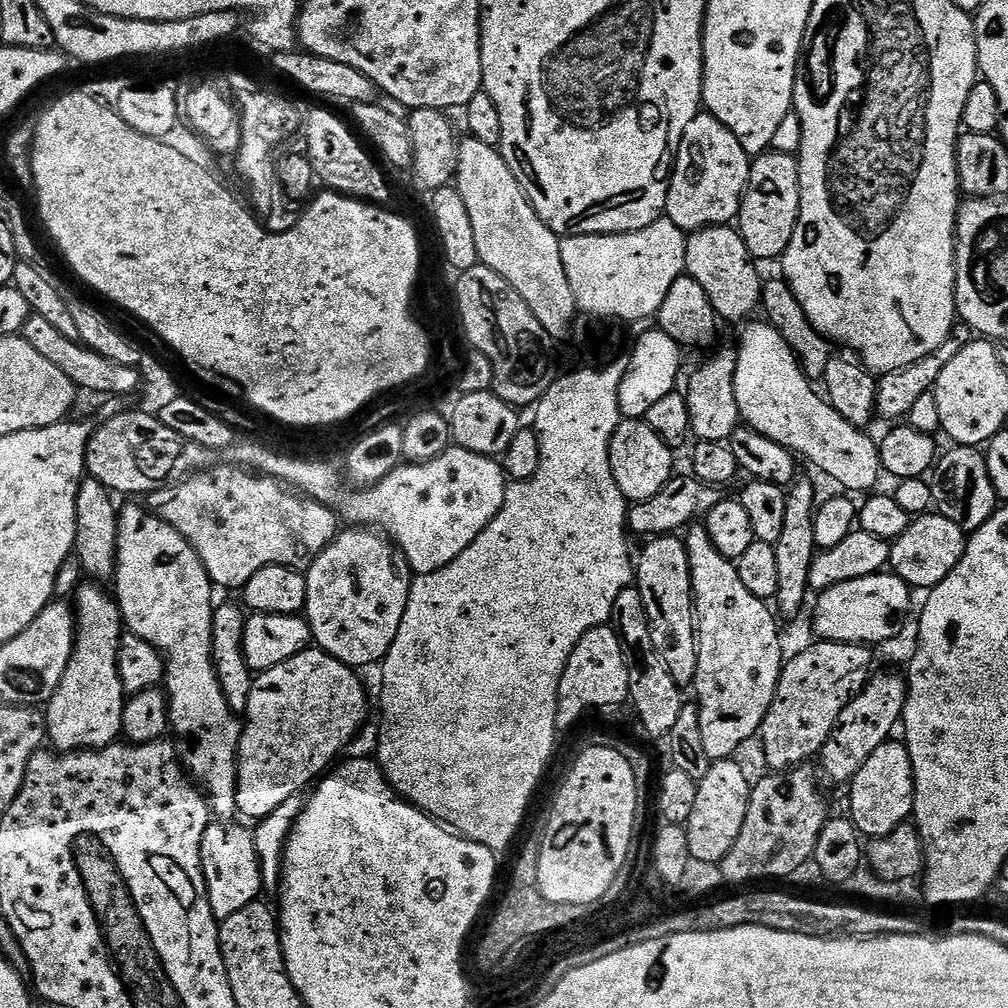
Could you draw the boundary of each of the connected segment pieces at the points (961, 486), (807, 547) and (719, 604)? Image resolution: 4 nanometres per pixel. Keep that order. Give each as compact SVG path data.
M952 446L949 449L945 456L943 453L939 457L938 463L930 476L934 508L939 515L950 518L950 522L954 522L957 526L963 528L965 533L971 534L977 532L994 515L998 507L998 497L994 490L994 482L990 482L988 458L976 446Z
M797 479L787 489L786 518L782 522L782 534L776 543L776 557L778 558L778 590L774 597L775 607L779 615L793 618L805 607L804 599L810 595L809 578L811 566L818 557L818 549L814 542L814 524L818 499L816 488L808 480Z
M693 523L684 541L691 568L699 650L694 691L700 707L702 742L707 756L715 762L731 759L742 742L759 733L784 665L782 630L775 611L747 590L738 578L735 563L714 546L707 525Z

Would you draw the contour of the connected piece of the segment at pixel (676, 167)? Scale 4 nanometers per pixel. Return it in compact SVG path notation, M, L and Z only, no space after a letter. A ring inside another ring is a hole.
M707 110L686 126L686 134L682 134L680 149L676 152L676 162L672 166L672 175L668 181L668 197L664 207L666 219L674 222L686 234L691 234L699 228L715 228L728 226L740 215L740 203L744 197L744 188L748 185L748 170L750 157L742 150L742 142L734 138L734 134L718 118L714 118Z

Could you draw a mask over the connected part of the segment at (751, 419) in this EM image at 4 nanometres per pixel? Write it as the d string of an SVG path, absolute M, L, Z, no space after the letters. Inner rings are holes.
M752 323L741 327L745 328L740 332L740 348L735 349L734 390L741 421L797 457L808 456L814 467L821 468L830 479L844 487L841 489L852 494L871 493L882 477L877 441L872 441L865 429L846 422L819 391L816 393L812 389L813 381L805 376L792 347L773 324Z

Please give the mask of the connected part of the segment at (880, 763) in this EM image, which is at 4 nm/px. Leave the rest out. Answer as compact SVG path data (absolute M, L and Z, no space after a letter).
M891 738L878 746L850 783L852 812L850 819L861 837L889 836L898 826L909 823L916 807L916 779L912 773L912 755L907 744Z

